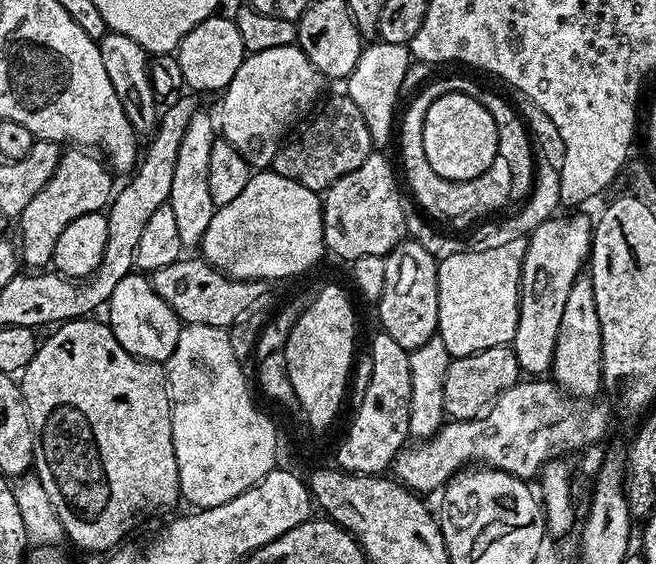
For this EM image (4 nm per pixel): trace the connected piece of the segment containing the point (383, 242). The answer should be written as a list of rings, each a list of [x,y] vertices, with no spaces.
[[[374,150],[366,158],[366,162],[358,166],[358,170],[342,174],[342,178],[330,185],[322,196],[324,247],[346,262],[353,262],[367,255],[385,257],[406,238],[406,204],[405,201],[400,201],[400,188],[396,185],[398,172],[394,164],[392,169],[391,162],[380,152],[383,151]]]

